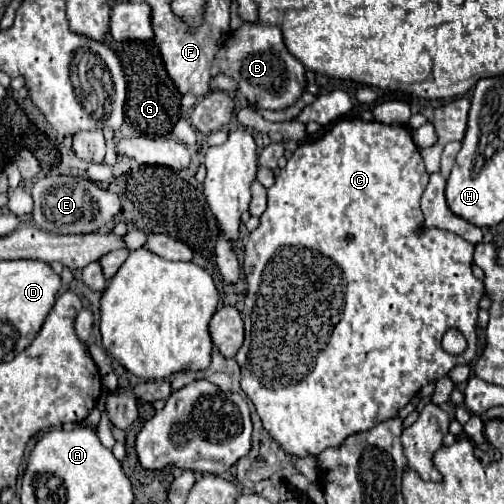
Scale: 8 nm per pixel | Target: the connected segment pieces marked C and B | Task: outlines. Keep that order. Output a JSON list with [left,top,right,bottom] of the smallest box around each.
[[237,119,485,457],[211,23,305,111]]

